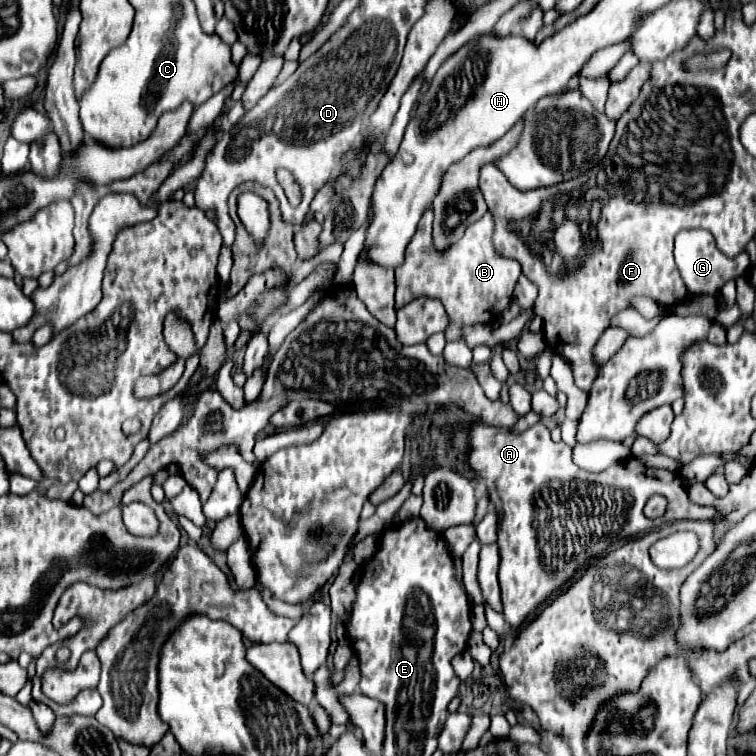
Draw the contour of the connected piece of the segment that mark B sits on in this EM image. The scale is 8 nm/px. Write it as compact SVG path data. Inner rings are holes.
M428 208L420 218L418 230L412 236L404 252L404 262L396 272L396 308L406 306L414 298L428 296L440 298L448 316L452 318L452 328L446 330L447 342L460 340L460 330L472 324L490 324L502 310L512 302L514 286L520 278L520 264L516 260L500 258L492 250L492 216L486 212L480 220L466 228L464 238L448 250L448 254L438 256L432 250L432 210Z

